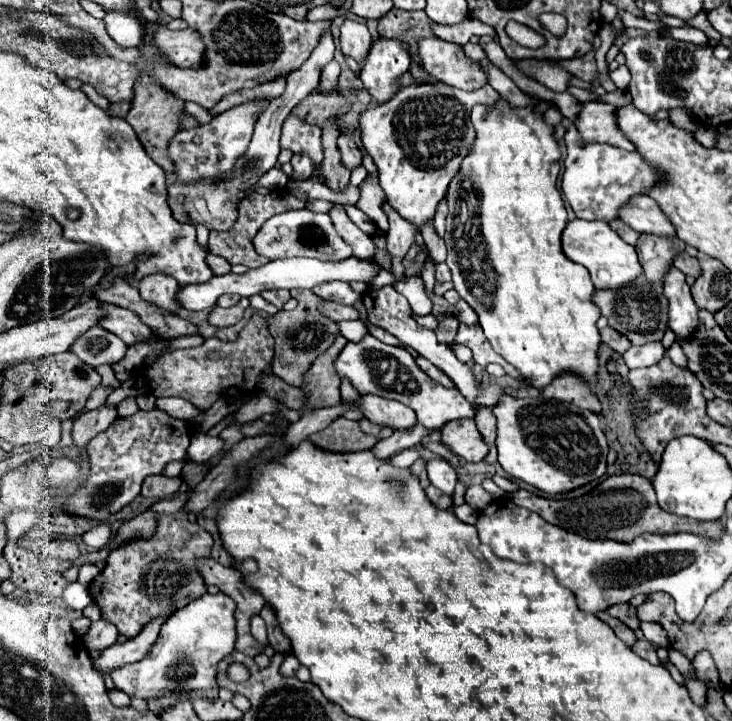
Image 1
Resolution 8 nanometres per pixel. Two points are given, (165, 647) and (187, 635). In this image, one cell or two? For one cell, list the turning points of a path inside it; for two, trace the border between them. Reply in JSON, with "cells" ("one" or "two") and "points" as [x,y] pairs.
{"cells":"one","points":[[176,639]]}

